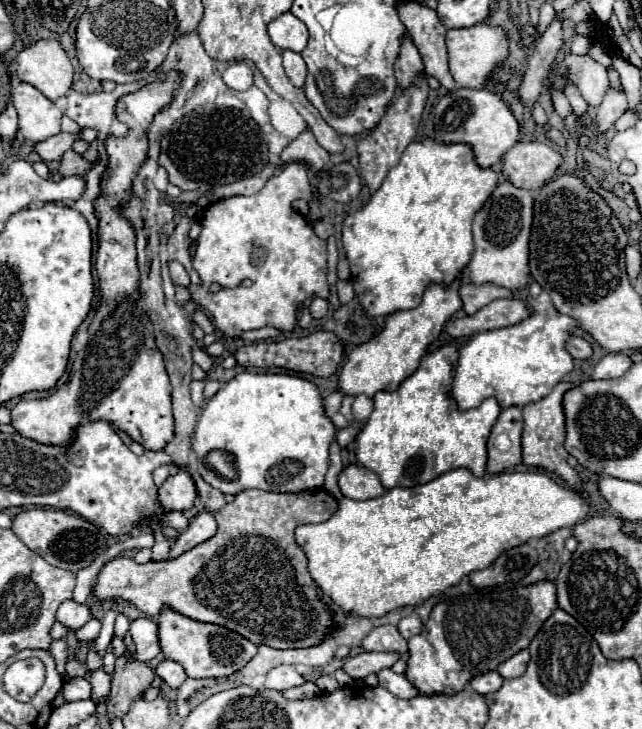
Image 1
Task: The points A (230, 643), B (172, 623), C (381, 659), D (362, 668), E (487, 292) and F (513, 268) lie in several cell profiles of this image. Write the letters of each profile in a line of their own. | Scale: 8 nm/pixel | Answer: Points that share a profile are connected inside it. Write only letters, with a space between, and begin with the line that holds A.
A B
C D
E
F

